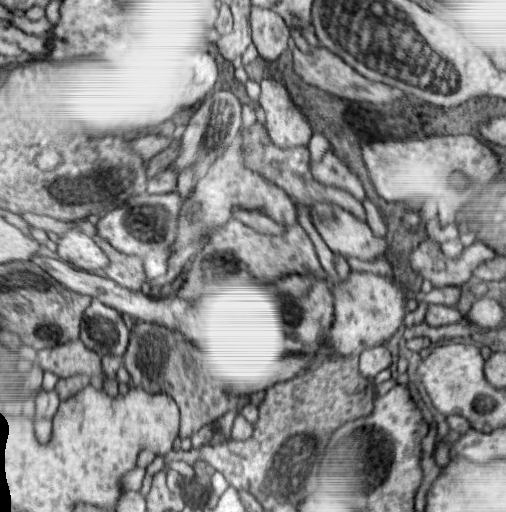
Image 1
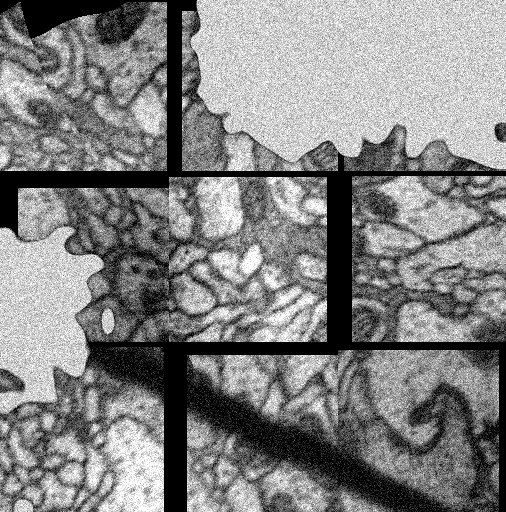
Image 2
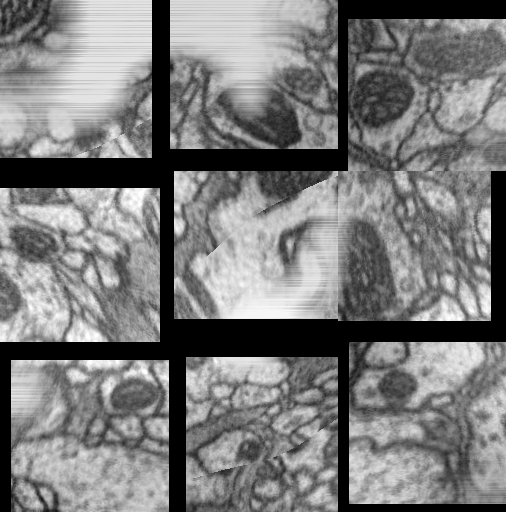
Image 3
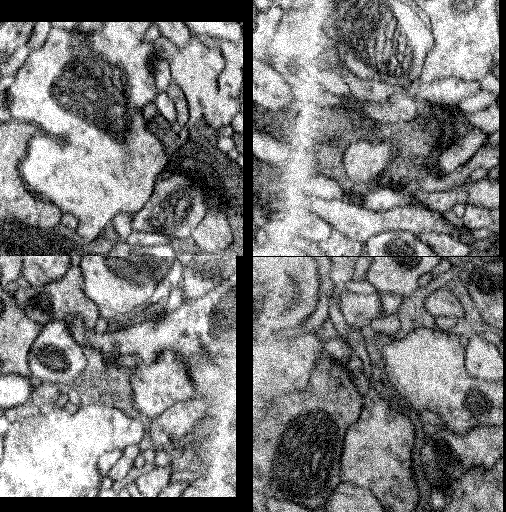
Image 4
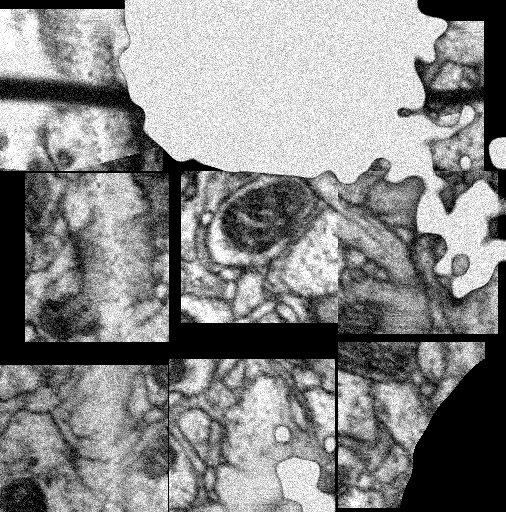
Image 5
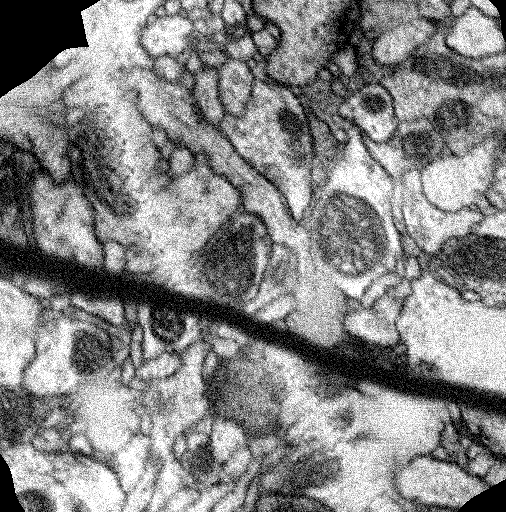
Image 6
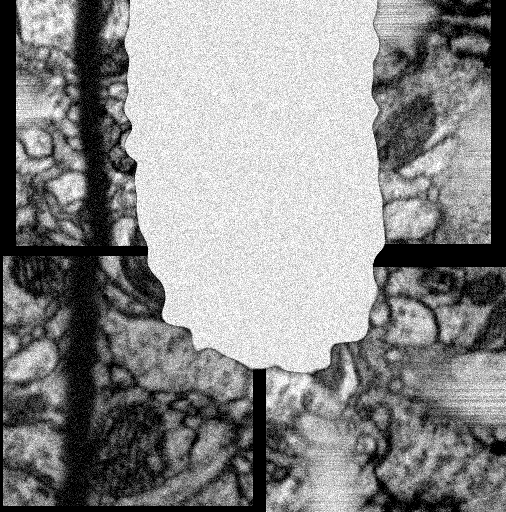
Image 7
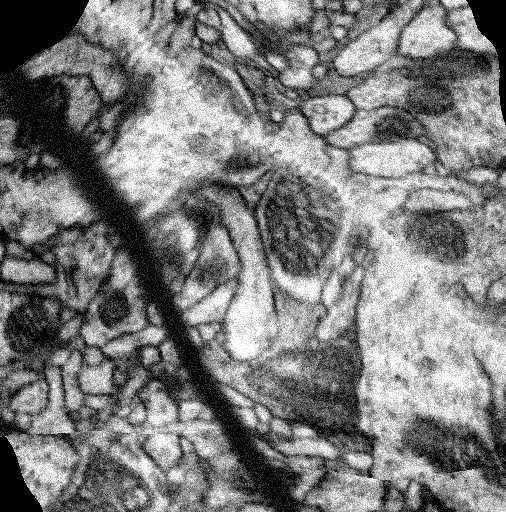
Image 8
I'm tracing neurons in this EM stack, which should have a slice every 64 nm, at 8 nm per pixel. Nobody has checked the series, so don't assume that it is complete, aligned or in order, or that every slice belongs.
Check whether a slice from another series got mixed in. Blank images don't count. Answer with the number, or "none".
none

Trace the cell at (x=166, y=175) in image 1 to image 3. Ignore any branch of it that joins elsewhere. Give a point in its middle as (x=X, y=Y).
(x=392, y=57)

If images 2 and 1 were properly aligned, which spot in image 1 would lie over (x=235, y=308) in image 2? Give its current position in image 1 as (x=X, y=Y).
(x=295, y=195)

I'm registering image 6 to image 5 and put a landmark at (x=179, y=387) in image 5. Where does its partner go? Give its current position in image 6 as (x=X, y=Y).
(x=146, y=320)

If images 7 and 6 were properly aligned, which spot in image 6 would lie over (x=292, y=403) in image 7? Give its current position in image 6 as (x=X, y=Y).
(x=238, y=114)

